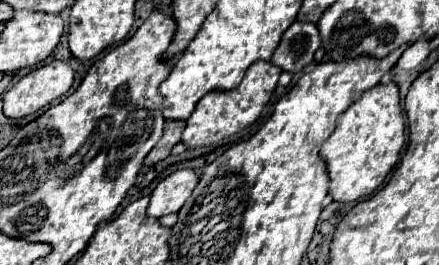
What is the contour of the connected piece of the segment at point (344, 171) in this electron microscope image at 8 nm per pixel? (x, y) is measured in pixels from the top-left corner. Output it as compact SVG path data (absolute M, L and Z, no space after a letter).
M394 82L378 84L364 92L342 116L334 134L324 142L320 158L326 162L330 176L328 194L336 202L354 202L378 190L400 158L404 146L404 116L400 108L400 94Z

